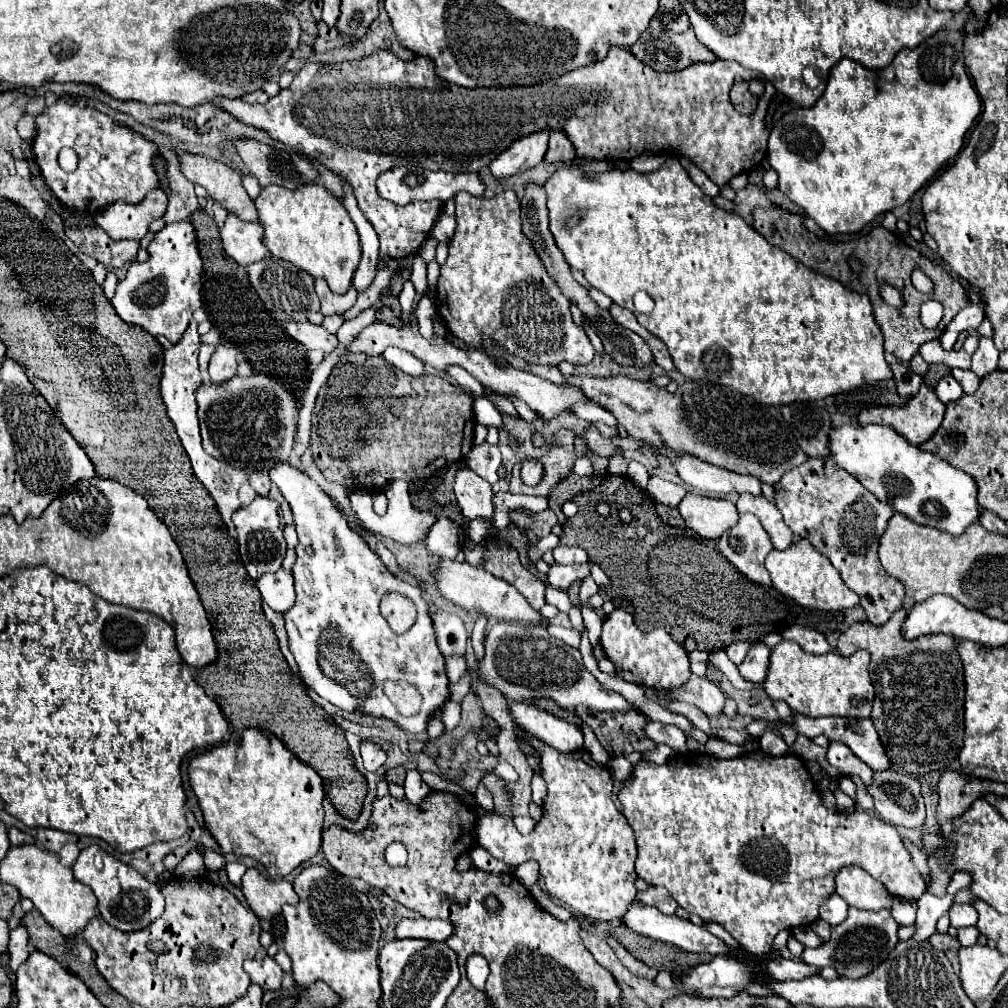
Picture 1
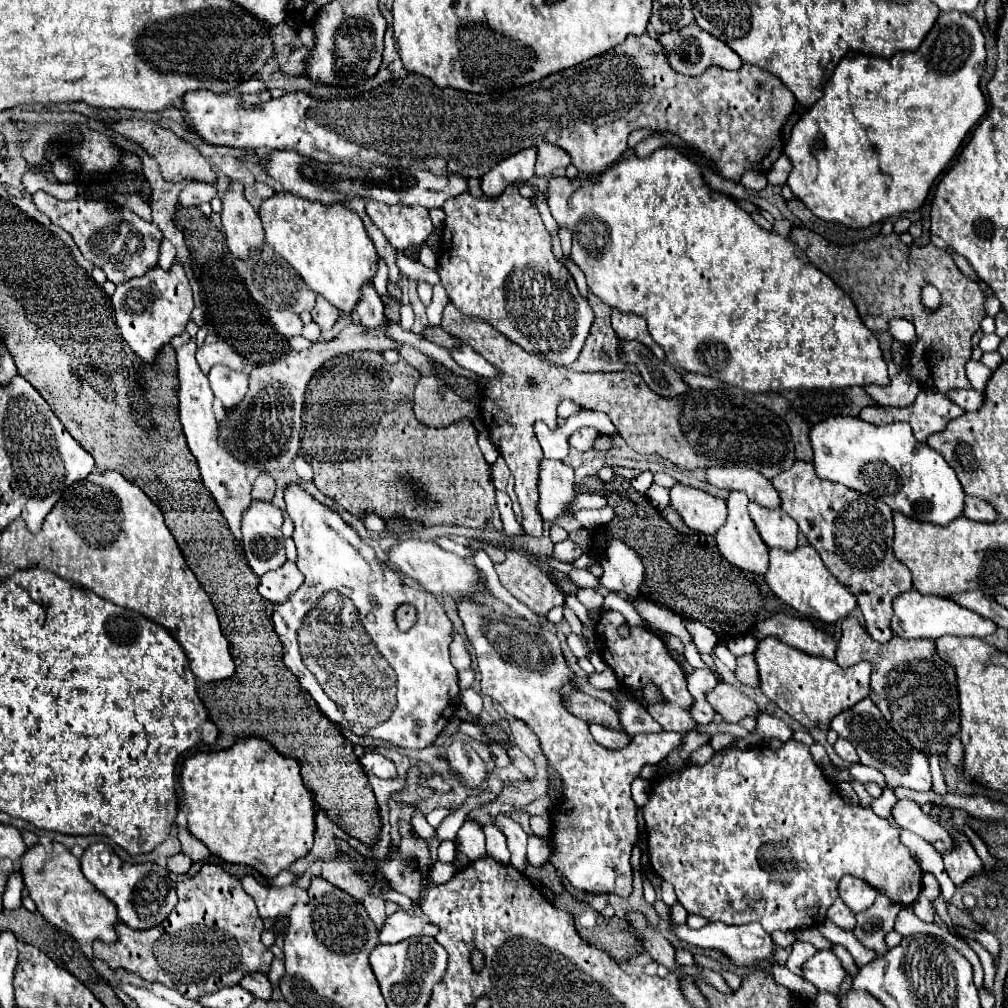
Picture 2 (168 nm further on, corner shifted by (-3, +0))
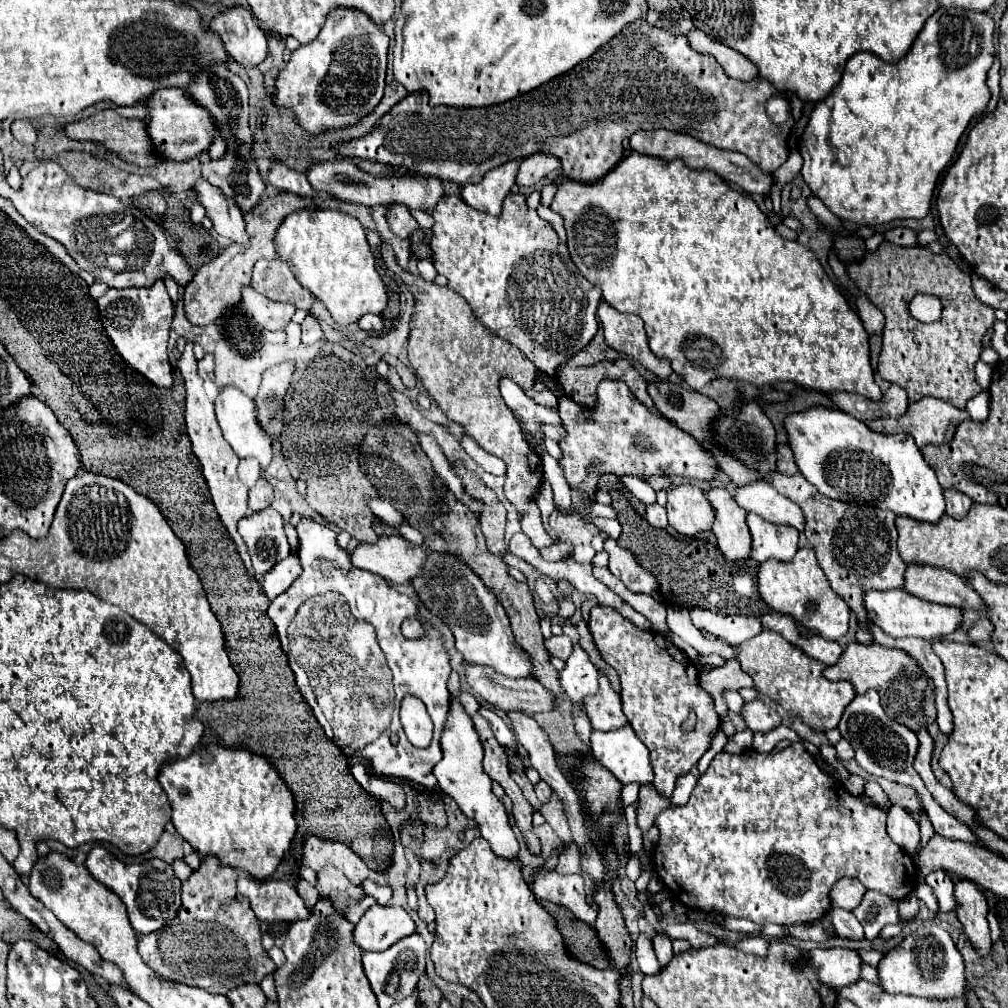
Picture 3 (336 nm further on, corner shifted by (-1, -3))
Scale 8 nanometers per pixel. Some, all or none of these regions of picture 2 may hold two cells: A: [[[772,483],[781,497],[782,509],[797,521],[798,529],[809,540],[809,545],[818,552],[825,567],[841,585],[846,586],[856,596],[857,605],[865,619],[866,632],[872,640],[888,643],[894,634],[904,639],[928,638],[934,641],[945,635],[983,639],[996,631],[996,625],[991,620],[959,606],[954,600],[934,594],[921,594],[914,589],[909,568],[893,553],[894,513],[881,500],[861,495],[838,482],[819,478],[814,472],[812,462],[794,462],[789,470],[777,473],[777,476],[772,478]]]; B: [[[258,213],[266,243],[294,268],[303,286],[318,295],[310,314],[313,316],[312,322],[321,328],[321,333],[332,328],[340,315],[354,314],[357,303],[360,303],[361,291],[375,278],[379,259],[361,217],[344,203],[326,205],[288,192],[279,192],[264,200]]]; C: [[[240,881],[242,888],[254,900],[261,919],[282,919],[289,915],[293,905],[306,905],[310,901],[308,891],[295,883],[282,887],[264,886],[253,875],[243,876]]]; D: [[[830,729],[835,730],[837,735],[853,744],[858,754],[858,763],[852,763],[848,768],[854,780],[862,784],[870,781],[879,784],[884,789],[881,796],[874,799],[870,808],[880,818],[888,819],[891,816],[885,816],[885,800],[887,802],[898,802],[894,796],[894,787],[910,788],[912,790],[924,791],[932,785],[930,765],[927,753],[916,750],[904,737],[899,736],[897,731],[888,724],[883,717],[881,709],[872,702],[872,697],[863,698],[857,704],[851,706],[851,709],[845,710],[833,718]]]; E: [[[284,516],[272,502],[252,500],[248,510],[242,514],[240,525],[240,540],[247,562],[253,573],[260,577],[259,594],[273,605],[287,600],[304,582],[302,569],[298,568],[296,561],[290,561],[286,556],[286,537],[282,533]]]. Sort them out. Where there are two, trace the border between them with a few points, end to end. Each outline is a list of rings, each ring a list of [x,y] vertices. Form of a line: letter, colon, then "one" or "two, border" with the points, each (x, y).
A: two, border (913, 589), (902, 591), (892, 601), (892, 615), (888, 625), (894, 633)
B: two, border (318, 295), (322, 295), (342, 314)
C: one
D: two, border (858, 763), (876, 768), (884, 776), (885, 789)
E: two, border (287, 558), (279, 567), (267, 571), (260, 577)

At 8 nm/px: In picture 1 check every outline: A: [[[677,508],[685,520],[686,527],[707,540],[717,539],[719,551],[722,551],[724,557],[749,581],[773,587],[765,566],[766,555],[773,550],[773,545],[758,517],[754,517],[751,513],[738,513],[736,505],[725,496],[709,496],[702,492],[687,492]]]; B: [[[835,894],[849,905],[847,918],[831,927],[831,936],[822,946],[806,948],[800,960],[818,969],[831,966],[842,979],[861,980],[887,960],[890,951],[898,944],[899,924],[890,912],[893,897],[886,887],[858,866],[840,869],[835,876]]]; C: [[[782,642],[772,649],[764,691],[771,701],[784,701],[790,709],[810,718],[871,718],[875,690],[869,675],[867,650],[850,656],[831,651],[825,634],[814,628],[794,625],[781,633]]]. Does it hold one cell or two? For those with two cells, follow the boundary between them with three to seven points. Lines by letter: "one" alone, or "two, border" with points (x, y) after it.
A: two, border (739, 513), (734, 525), (717, 539)
B: two, border (849, 906), (854, 905), (863, 909), (873, 910), (889, 909)
C: two, border (783, 639), (790, 639), (796, 642), (809, 653), (822, 654), (831, 651)

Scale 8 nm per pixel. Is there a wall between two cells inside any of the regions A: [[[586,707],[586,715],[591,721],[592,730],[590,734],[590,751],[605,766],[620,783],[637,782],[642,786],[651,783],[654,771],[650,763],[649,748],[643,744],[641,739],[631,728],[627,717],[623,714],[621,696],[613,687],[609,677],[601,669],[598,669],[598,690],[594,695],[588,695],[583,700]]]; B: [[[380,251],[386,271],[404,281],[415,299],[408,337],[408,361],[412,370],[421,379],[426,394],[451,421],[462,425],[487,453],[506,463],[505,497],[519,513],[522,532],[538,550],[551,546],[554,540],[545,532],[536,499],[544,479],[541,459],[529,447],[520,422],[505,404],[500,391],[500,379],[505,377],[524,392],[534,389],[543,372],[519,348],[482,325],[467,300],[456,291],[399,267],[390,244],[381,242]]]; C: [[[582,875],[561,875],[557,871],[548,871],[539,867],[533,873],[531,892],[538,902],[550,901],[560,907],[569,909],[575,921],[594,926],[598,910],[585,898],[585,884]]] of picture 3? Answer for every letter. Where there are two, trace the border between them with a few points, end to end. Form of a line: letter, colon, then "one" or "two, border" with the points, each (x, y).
A: two, border (629, 724), (612, 730), (592, 729)
B: one
C: one

